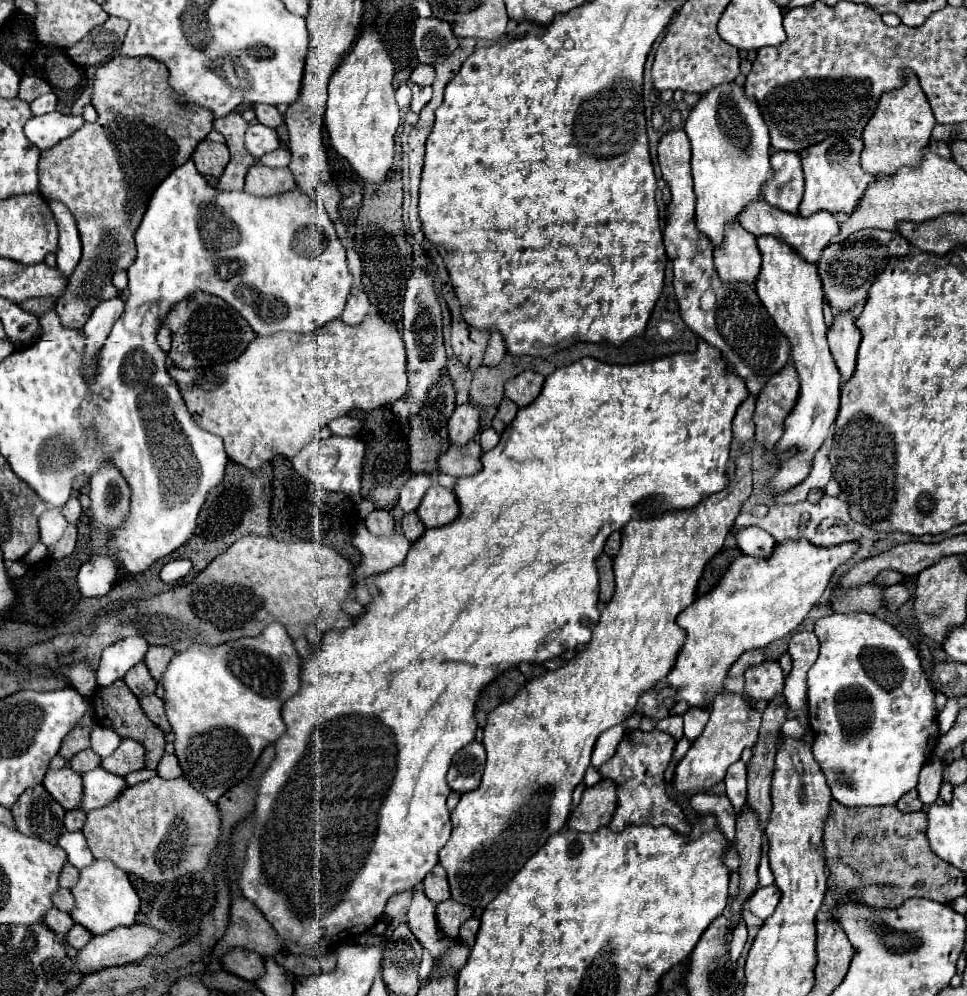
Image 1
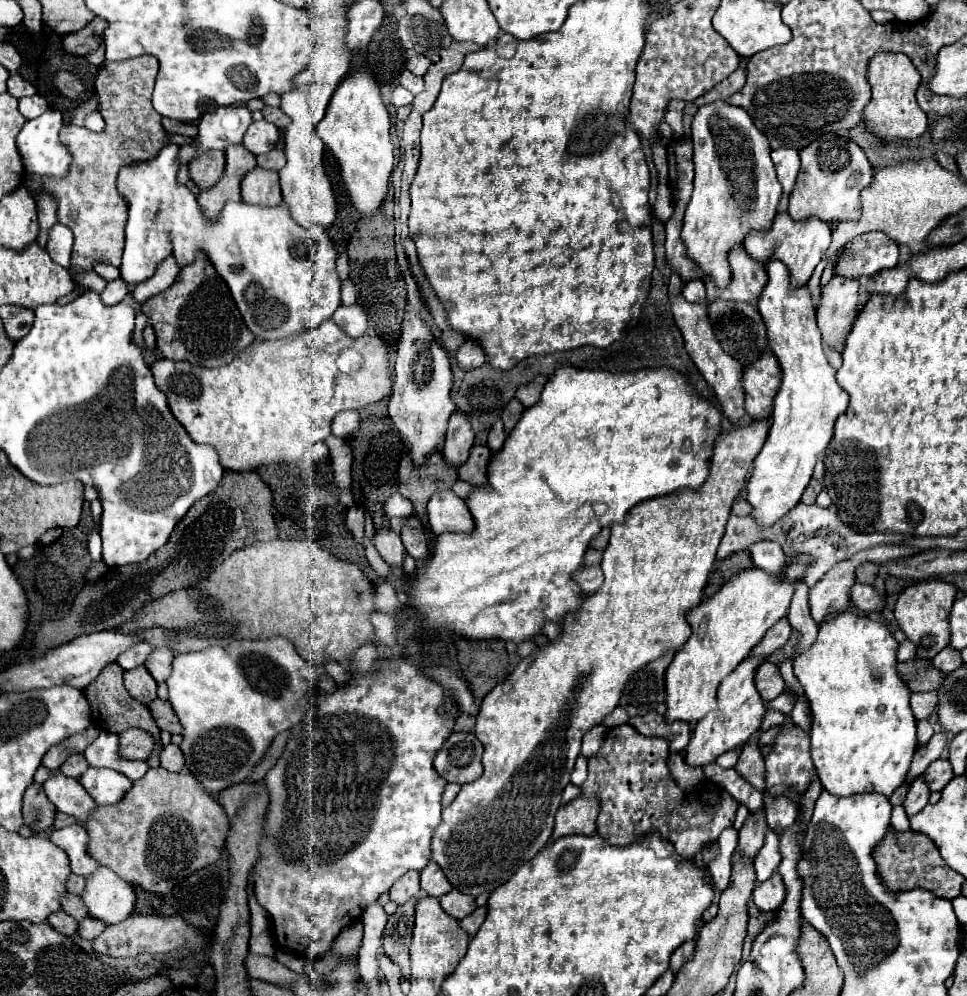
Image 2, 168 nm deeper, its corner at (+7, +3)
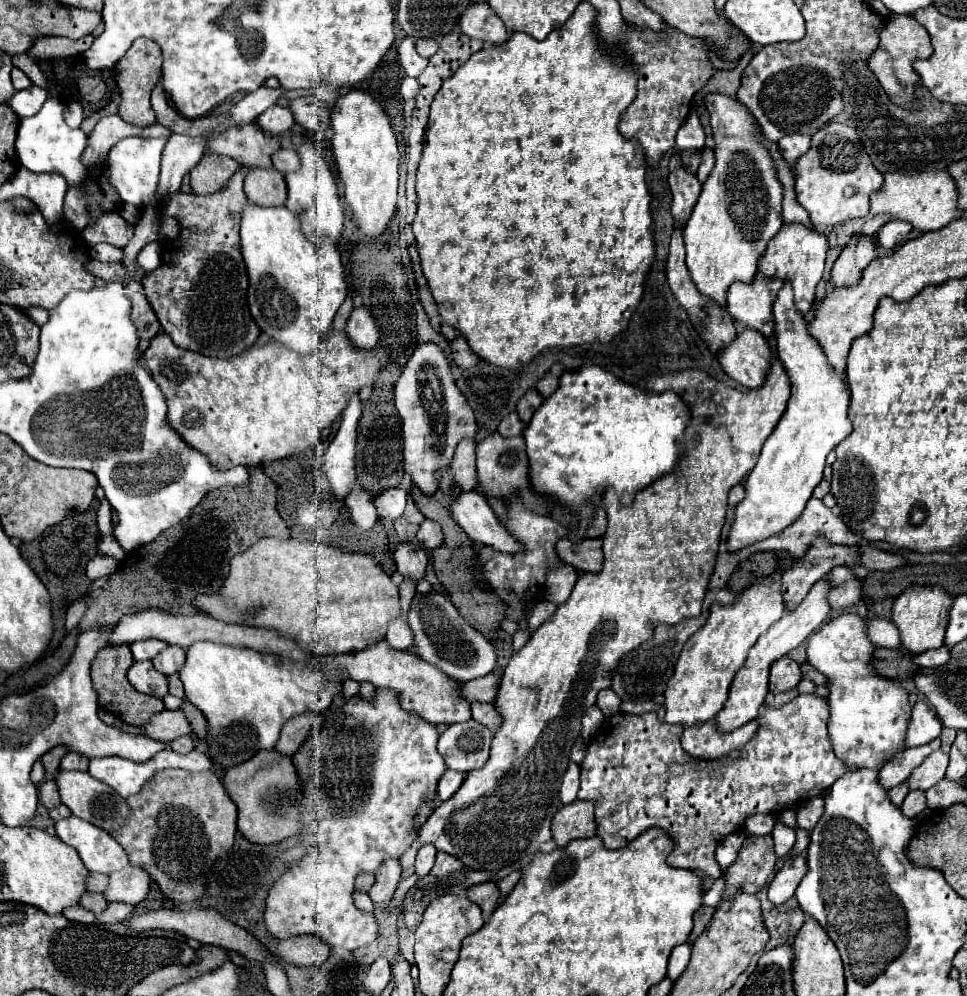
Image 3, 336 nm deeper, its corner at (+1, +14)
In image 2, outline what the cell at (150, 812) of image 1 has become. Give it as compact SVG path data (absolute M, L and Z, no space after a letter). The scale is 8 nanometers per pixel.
M156 767L156 769L148 769L142 779L134 781L134 785L130 787L130 791L128 791L118 803L114 803L114 805L104 805L104 807L96 807L96 811L92 811L92 813L88 815L88 821L86 821L84 827L86 827L88 837L90 837L90 841L88 841L88 853L90 853L100 865L112 869L114 873L118 873L124 881L128 881L128 883L132 883L132 885L140 885L140 887L146 889L146 891L154 891L154 893L166 895L180 879L184 879L184 877L188 877L190 873L194 873L194 871L198 871L198 869L202 869L202 867L208 867L208 865L212 865L212 863L218 861L220 851L222 851L224 841L226 841L226 833L228 833L228 817L226 817L224 809L220 807L220 803L218 803L212 795L204 793L204 789L200 789L198 781L196 781L190 773L182 773L182 771L180 771L180 773L168 773L166 769Z

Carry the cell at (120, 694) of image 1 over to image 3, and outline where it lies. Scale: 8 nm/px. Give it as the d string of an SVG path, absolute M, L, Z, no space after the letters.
M122 644L122 646L106 646L98 652L98 656L94 658L92 662L92 686L98 694L98 704L106 710L106 712L114 712L120 720L124 720L126 724L132 724L132 726L146 726L148 720L162 712L164 710L164 702L156 696L148 696L148 694L142 694L142 692L136 692L128 678L126 678L126 672L128 668L132 666L134 658L132 658L132 652L130 652L130 646L128 644Z

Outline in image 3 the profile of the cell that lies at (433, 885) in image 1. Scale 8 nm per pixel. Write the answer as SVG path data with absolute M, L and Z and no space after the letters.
M438 852L436 854L436 862L434 862L434 868L432 868L432 874L434 876L446 876L454 870L460 870L462 868L462 862L446 852Z

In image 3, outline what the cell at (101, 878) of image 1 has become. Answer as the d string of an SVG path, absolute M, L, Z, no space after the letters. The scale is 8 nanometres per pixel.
M128 866L126 870L110 874L110 884L106 890L108 902L126 902L126 904L140 904L150 890L150 876L146 870L138 866Z

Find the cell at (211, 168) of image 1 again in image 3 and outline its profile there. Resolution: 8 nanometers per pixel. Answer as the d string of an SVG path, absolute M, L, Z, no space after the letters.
M204 154L198 166L190 172L190 186L194 194L214 194L220 192L232 174L240 168L232 158L222 158L216 154Z

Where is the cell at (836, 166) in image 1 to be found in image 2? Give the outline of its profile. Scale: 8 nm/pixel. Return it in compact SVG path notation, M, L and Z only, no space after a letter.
M836 133L821 135L808 147L800 149L800 161L802 167L788 207L792 219L800 221L814 215L830 223L860 217L860 191L870 185L874 171L864 151L854 141L848 137L838 137Z

